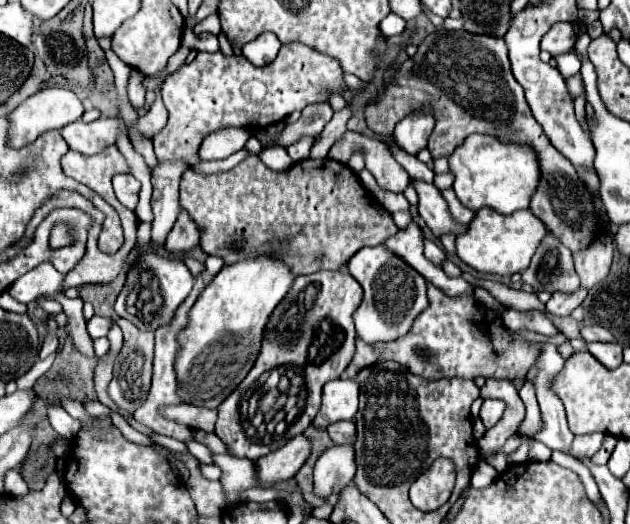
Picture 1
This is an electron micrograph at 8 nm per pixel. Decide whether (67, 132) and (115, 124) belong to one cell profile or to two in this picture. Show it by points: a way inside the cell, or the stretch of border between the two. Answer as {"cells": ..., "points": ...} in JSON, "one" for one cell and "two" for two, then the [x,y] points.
{"cells":"one","points":[[91,137]]}

